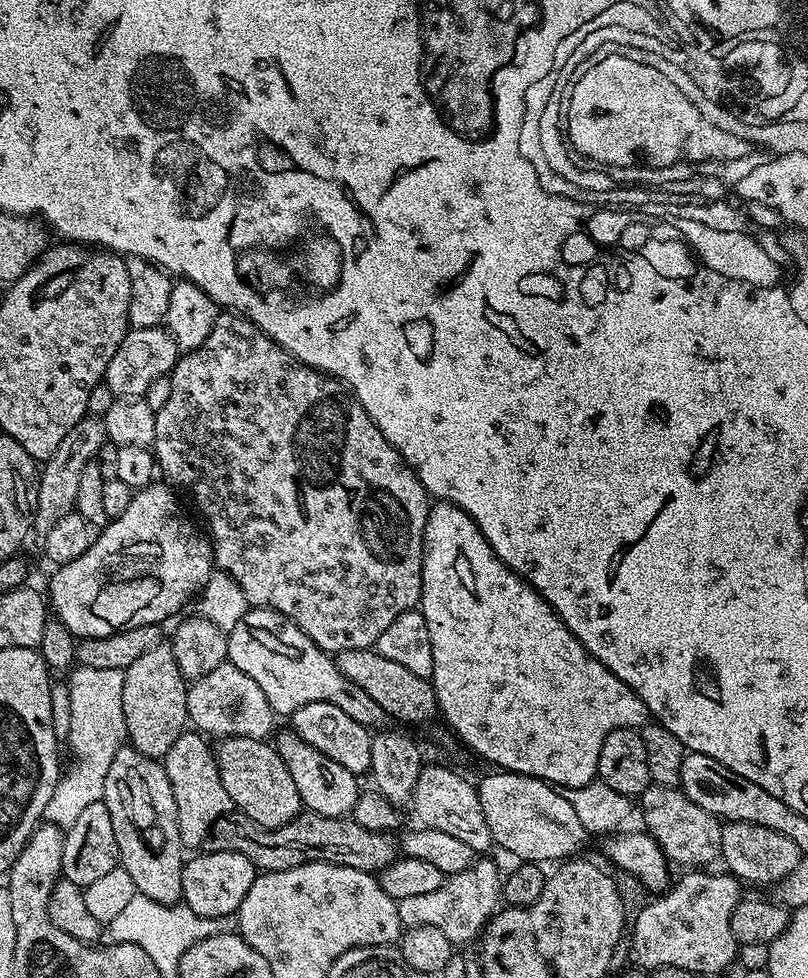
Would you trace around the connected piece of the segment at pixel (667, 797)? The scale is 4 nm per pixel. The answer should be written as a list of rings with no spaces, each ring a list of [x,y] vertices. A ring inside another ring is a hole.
[[[649,784],[638,798],[638,812],[644,815],[647,834],[656,840],[657,846],[673,865],[685,864],[685,869],[700,870],[705,866],[715,865],[712,863],[721,859],[724,824],[694,802],[690,802],[690,798],[686,798],[679,786],[671,788]]]

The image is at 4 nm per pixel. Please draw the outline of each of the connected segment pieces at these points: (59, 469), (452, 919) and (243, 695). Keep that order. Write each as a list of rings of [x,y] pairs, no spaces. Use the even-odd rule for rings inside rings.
[[[86,415],[76,423],[74,430],[70,430],[70,434],[66,434],[66,438],[62,438],[58,450],[54,450],[54,454],[50,454],[50,458],[43,461],[39,469],[40,485],[34,517],[34,528],[37,533],[40,531],[40,534],[47,534],[50,526],[58,522],[58,518],[75,509],[78,498],[78,478],[82,478],[82,470],[86,470],[86,466],[99,457],[100,447],[107,443],[109,438],[103,419],[99,416]]]
[[[490,858],[477,859],[476,863],[466,870],[445,877],[442,886],[429,894],[418,894],[418,898],[399,901],[401,925],[405,929],[414,926],[438,926],[438,930],[442,930],[442,934],[446,934],[446,938],[450,938],[456,946],[475,941],[483,933],[485,924],[497,911],[502,900],[502,872],[488,859]]]
[[[227,662],[214,666],[210,674],[187,685],[186,710],[191,727],[208,738],[241,736],[262,740],[271,737],[274,732],[274,713],[258,682],[242,674],[238,666]]]

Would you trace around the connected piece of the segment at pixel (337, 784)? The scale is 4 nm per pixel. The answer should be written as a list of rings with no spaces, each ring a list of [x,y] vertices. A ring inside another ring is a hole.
[[[279,732],[275,733],[274,747],[282,762],[286,762],[286,770],[290,770],[294,786],[298,786],[301,805],[314,814],[347,817],[362,793],[362,786],[356,781],[359,780],[357,773],[346,770],[346,766],[334,762],[334,758],[326,758],[322,750],[314,750],[314,746],[310,746],[310,742],[303,740],[296,732]]]

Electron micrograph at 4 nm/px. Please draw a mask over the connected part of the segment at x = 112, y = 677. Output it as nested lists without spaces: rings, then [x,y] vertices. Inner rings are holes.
[[[76,666],[71,669],[68,678],[68,744],[76,761],[56,783],[43,814],[47,823],[65,830],[74,826],[74,821],[86,811],[86,806],[94,806],[94,802],[103,800],[110,762],[114,762],[114,754],[118,754],[126,740],[122,712],[124,673]]]

